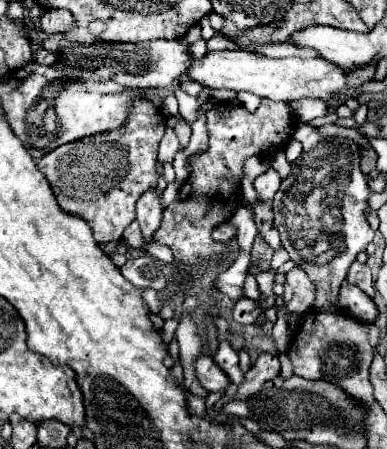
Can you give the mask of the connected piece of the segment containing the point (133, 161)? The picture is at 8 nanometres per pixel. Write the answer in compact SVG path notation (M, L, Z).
M141 99L133 103L133 111L121 129L61 145L39 161L61 209L87 221L99 243L121 241L123 231L135 219L135 201L157 185L155 159L165 121L153 101Z

